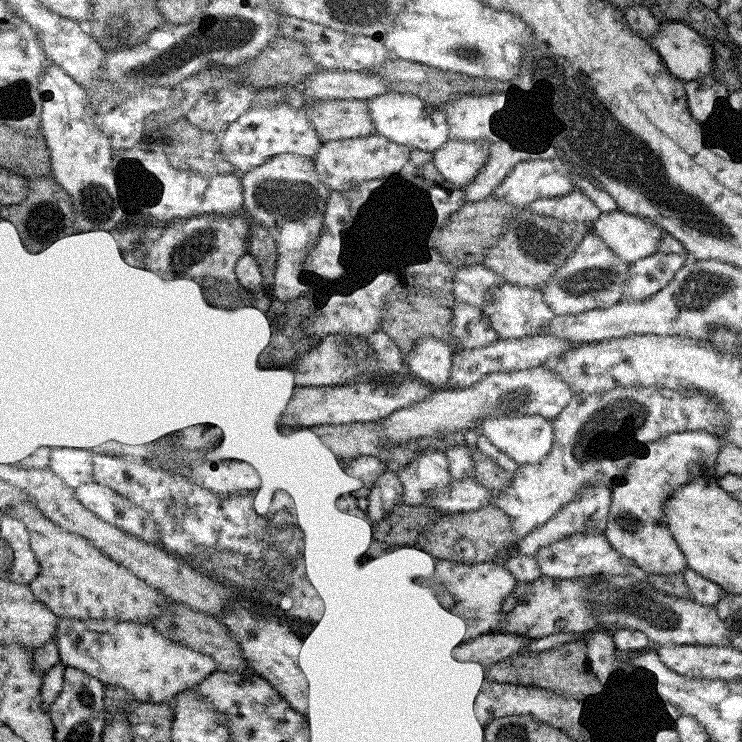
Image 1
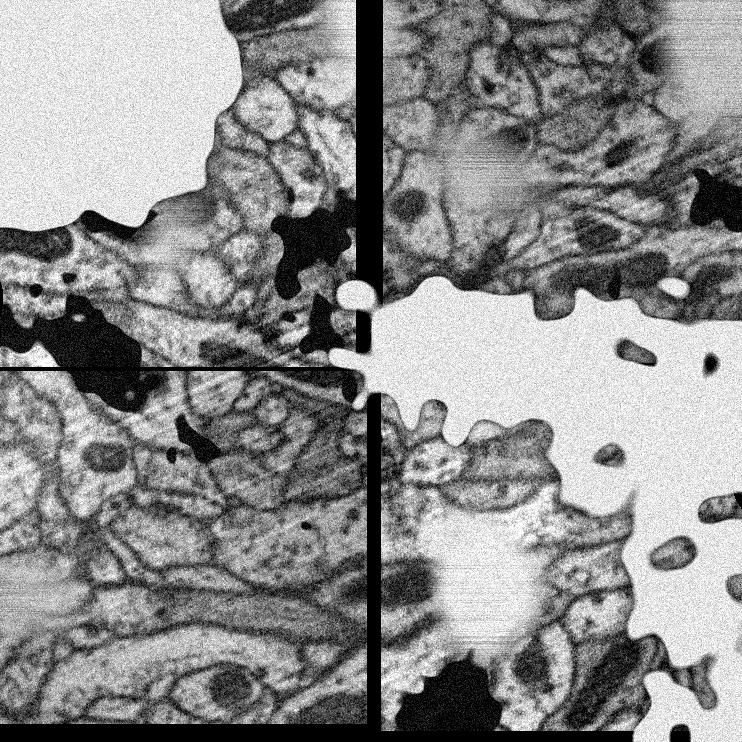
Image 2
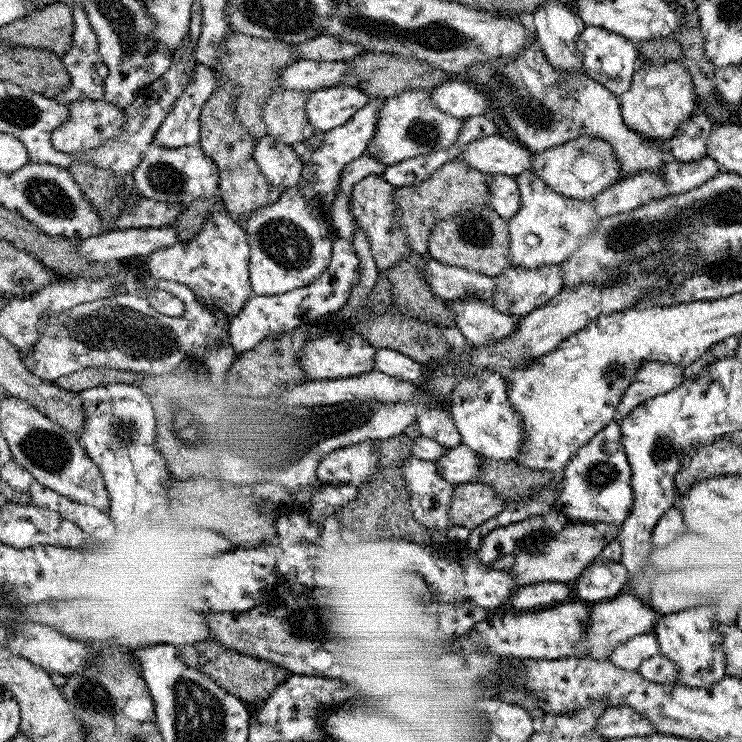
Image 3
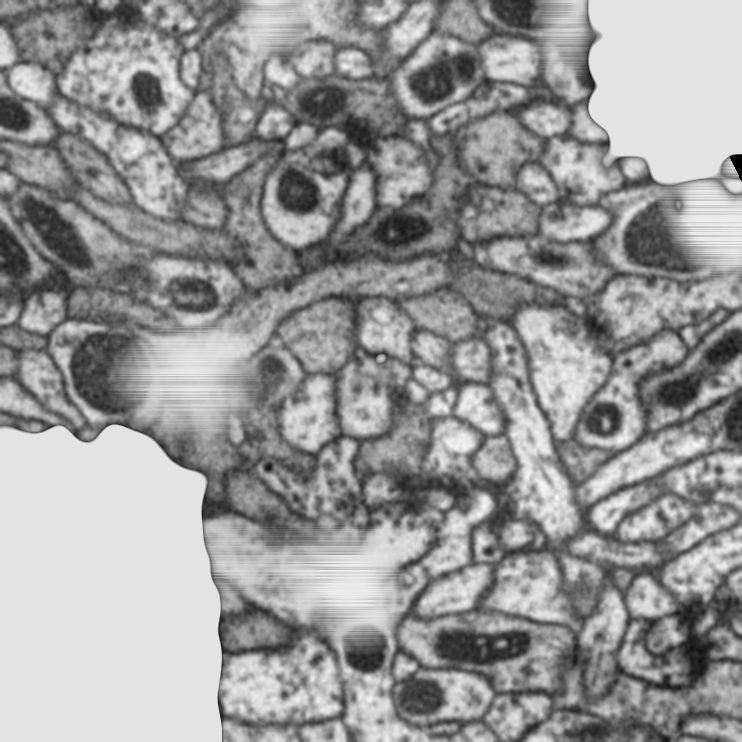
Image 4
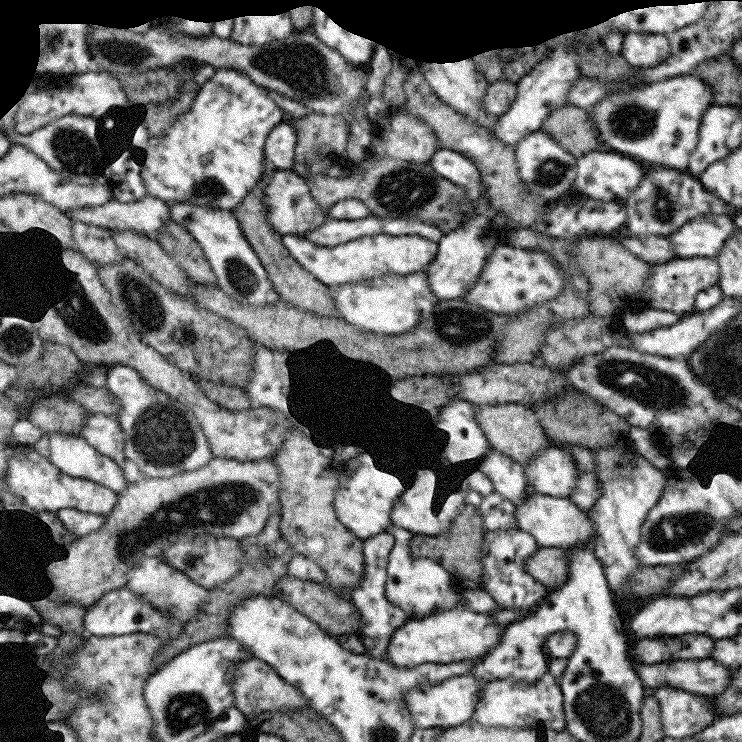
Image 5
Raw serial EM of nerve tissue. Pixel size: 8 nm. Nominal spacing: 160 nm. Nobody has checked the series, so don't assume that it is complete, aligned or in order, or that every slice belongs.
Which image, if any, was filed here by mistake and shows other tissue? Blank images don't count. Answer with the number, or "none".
none

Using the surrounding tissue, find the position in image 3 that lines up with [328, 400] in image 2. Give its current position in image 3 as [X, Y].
[368, 439]

